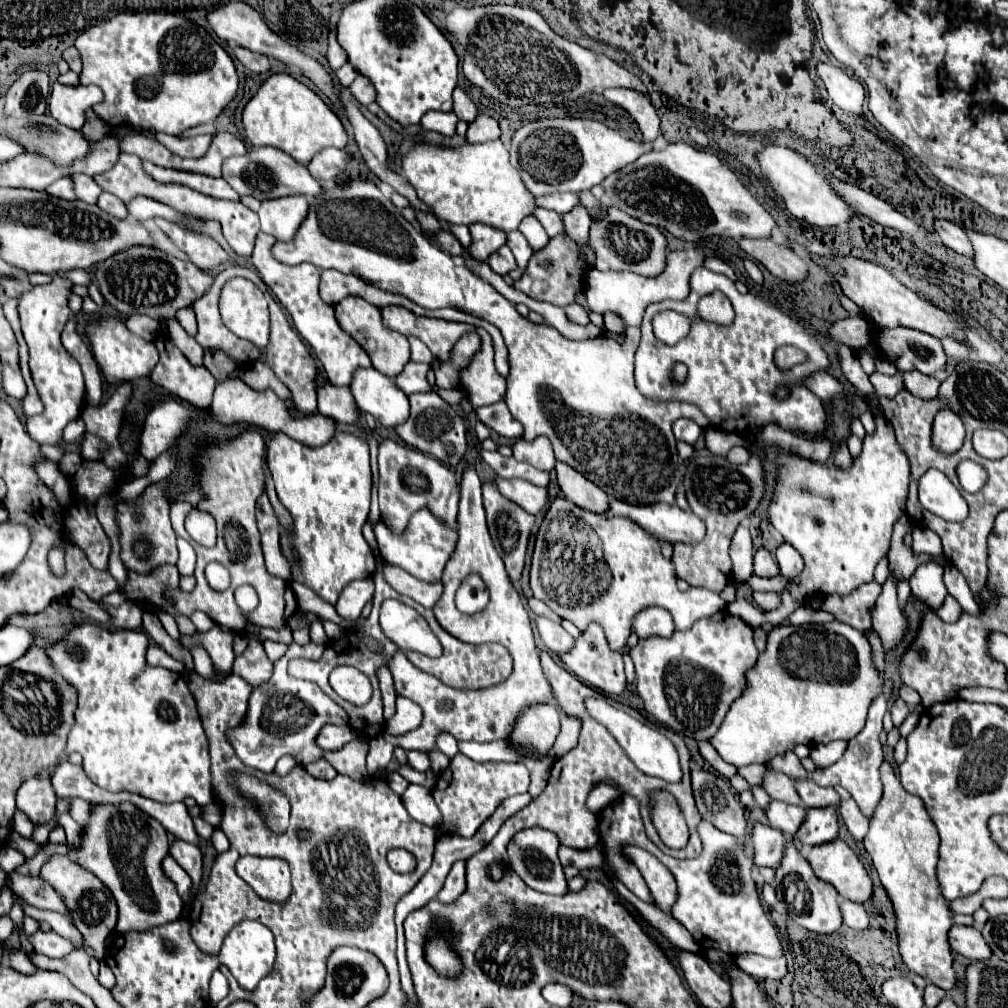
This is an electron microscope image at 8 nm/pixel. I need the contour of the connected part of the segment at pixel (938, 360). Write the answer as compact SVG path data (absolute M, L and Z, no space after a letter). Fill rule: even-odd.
M906 327L888 331L882 329L878 335L878 347L898 371L920 371L924 375L934 375L946 363L946 353L938 339Z

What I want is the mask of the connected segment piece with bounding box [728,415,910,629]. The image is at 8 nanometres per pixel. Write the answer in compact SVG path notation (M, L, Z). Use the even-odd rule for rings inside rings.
M876 415L876 433L864 439L860 457L852 459L852 465L848 469L814 463L810 459L792 455L782 447L776 447L774 463L776 463L776 483L774 483L774 495L768 505L768 519L772 527L782 535L784 543L790 543L802 555L804 571L796 579L786 583L786 587L778 593L778 597L782 597L782 603L775 610L763 612L742 599L728 605L728 611L732 615L740 617L754 629L765 623L770 623L772 626L782 625L794 613L794 609L802 607L802 601L806 599L808 593L848 595L860 585L874 581L874 569L878 561L888 555L890 549L892 525L898 521L898 517L906 513L906 495L910 483L910 463L896 443L894 429L884 417L878 415Z

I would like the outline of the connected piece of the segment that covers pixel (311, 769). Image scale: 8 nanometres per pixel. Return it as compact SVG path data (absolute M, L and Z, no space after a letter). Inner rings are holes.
M318 759L314 763L306 765L306 771L318 779L334 779L336 771L334 767L330 767L330 763L326 763L326 759Z

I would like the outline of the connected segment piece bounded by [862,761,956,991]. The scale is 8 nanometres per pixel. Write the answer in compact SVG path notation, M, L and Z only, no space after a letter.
M888 761L882 763L880 775L884 783L884 795L870 821L870 831L862 843L878 871L888 899L892 901L902 961L910 971L918 973L928 983L948 991L956 985L956 971L952 969L954 957L948 943L952 911L948 901L942 897L936 879L938 833L924 809L924 803L902 787Z

